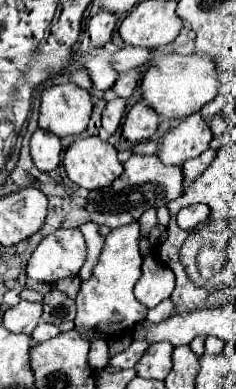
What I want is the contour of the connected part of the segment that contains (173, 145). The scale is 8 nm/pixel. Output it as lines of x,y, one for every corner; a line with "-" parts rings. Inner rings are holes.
196,112
184,118
176,128
170,128
168,134
162,138
158,158
164,164
182,166
186,160
196,158
200,152
210,148
212,130
204,122
202,114

